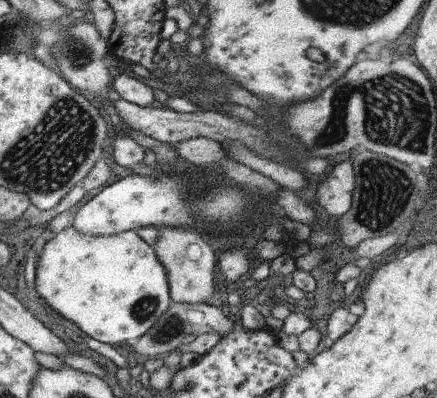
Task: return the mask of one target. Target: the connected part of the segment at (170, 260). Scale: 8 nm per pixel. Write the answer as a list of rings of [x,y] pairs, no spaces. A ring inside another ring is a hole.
[[[190,226],[186,228],[157,228],[157,238],[152,244],[152,252],[157,256],[166,272],[168,296],[172,303],[194,304],[206,302],[214,294],[214,268],[216,251],[213,244],[200,237]]]

